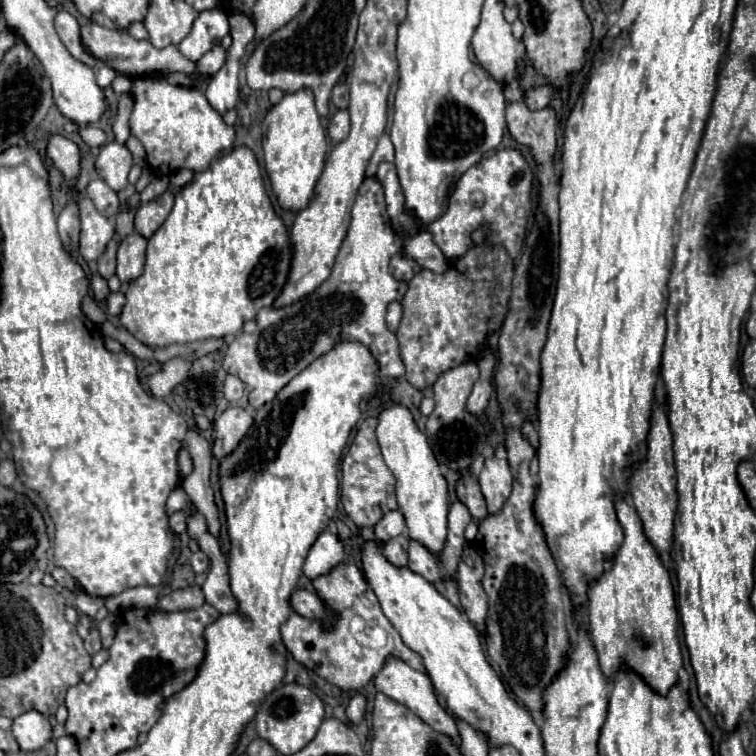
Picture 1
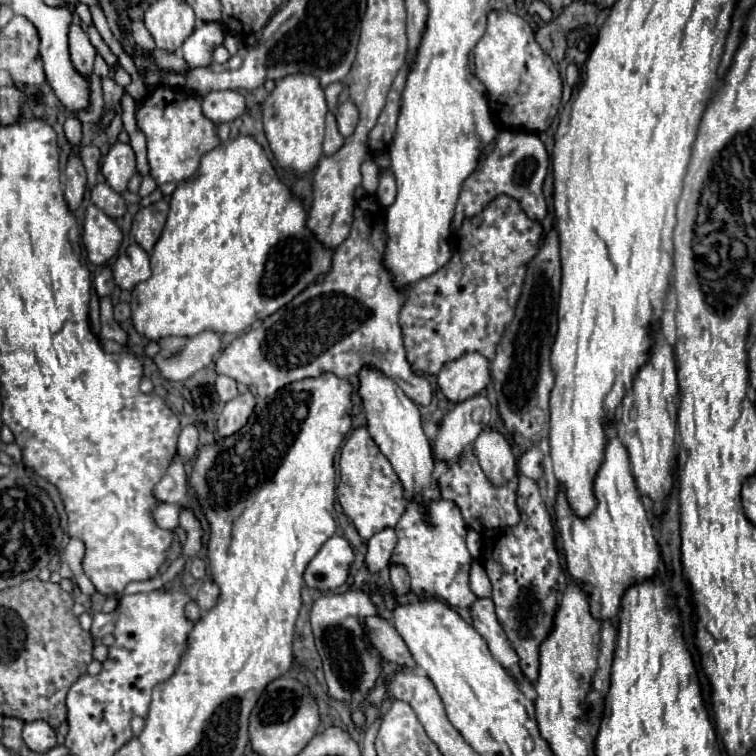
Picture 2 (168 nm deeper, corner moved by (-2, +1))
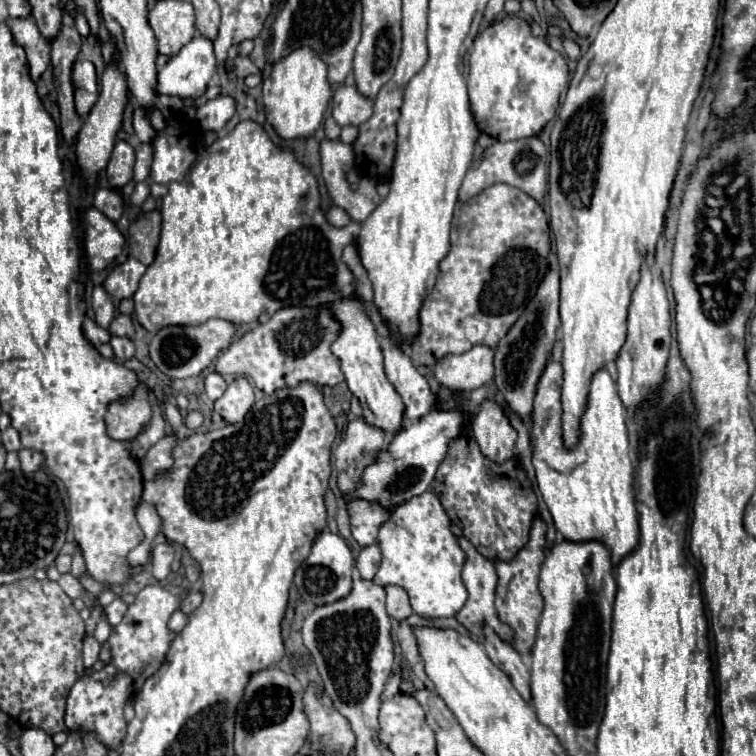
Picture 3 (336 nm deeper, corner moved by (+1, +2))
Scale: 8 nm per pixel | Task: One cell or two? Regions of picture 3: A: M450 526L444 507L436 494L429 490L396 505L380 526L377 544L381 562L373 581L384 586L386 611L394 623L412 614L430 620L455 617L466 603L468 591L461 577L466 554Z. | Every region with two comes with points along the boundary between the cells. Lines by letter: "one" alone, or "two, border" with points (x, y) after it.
A: two, border (384, 587), (389, 584), (399, 586), (406, 593), (413, 613)

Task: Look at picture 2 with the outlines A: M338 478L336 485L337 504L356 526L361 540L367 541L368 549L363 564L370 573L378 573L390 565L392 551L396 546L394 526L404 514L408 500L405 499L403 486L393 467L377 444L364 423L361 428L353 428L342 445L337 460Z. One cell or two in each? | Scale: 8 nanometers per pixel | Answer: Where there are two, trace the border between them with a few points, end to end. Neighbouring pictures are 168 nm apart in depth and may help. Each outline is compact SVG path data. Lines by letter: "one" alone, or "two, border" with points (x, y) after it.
A: two, border (393, 527), (383, 527), (368, 541)

